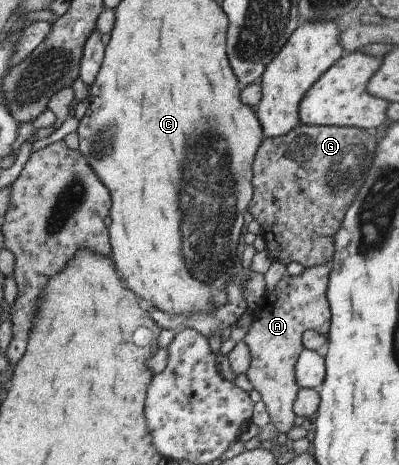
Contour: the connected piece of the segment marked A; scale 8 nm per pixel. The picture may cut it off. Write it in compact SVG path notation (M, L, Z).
M328 264L305 268L298 277L286 275L281 277L277 287L266 294L256 310L252 311L254 320L245 335L244 343L250 350L251 362L247 369L247 378L253 388L261 394L261 398L276 435L288 432L295 427L296 419L293 412L299 387L295 381L294 368L303 351L302 334L307 330L317 330L329 337L331 329L331 307L327 301L327 285L329 285Z

